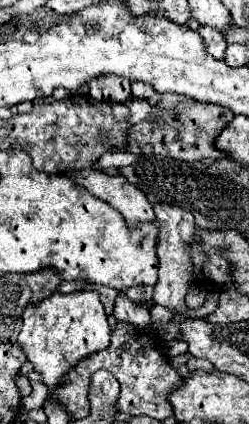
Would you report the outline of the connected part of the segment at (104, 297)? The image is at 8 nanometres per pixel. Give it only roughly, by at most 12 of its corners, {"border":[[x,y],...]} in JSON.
{"border":[[89,285],[101,295],[101,303],[107,313],[113,311],[115,289],[103,285]]}

